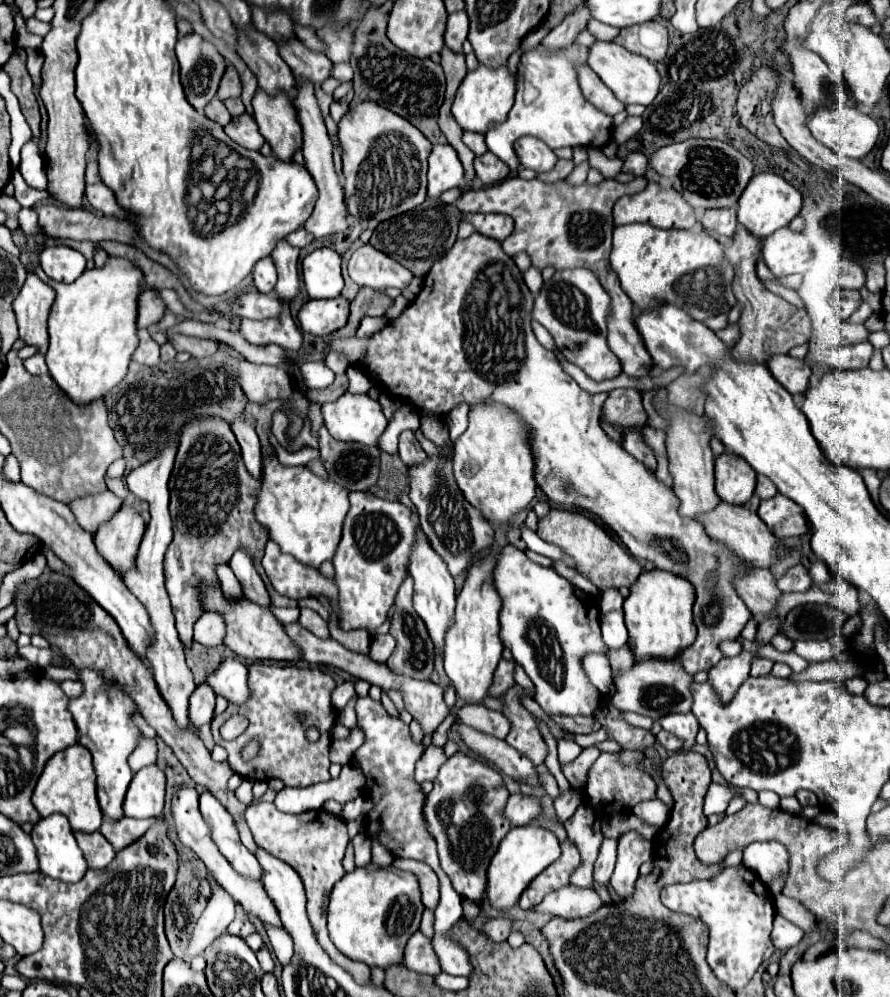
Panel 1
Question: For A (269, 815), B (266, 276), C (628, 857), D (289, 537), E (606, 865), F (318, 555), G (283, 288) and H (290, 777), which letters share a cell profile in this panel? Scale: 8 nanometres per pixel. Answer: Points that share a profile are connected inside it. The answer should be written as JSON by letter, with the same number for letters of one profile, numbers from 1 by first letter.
{"A":1,"B":2,"C":3,"D":4,"E":5,"F":4,"G":6,"H":7}

